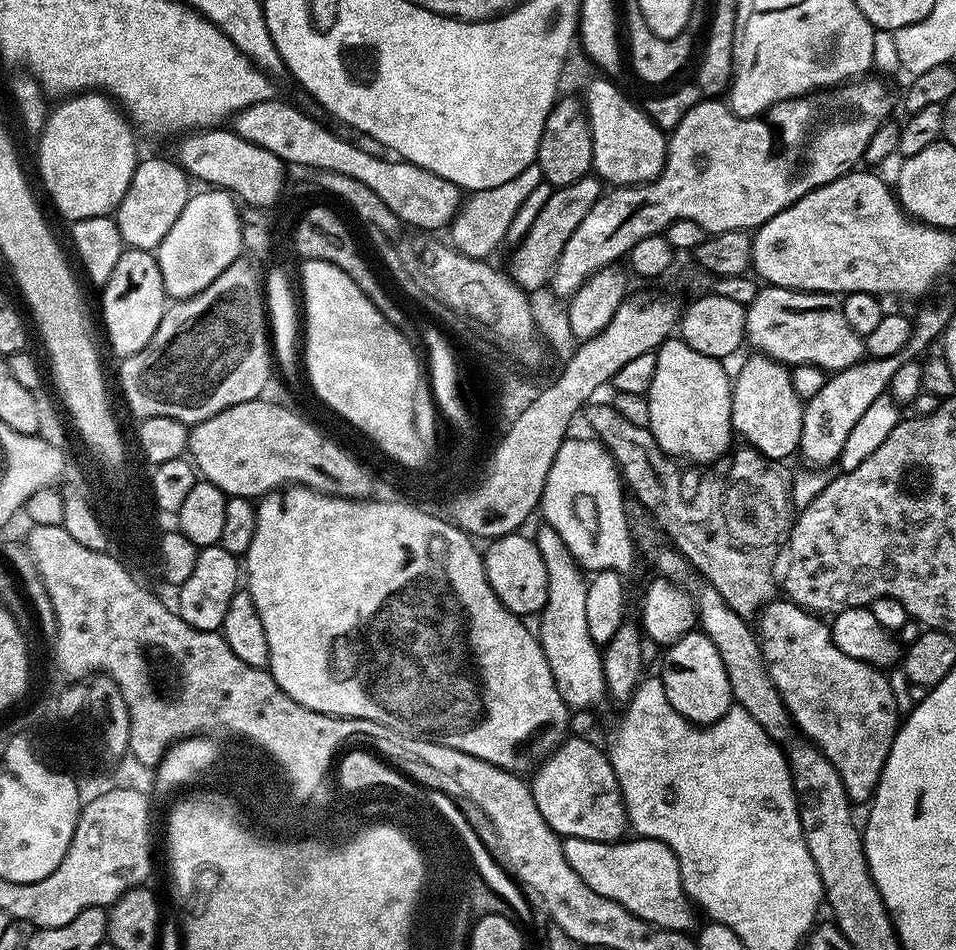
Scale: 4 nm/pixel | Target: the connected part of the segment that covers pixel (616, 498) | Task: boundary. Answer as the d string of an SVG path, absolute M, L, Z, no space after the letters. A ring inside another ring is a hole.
M596 438L590 440L565 439L564 445L546 474L546 486L540 499L539 511L544 512L543 523L558 532L562 541L569 547L570 554L585 573L591 574L602 570L614 570L621 574L636 564L636 548L632 545L632 532L628 529L628 512L624 509L625 485L622 483L621 470L607 448Z

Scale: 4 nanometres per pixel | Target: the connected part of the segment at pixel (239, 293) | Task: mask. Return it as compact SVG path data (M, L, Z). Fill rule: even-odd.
M237 262L226 270L222 270L222 274L218 274L218 278L214 278L214 282L210 282L210 286L206 286L206 290L202 290L193 296L188 296L185 300L169 303L164 309L162 322L158 322L158 330L154 330L154 338L150 338L150 342L146 342L146 346L142 350L138 350L132 356L123 357L119 361L120 388L128 395L128 408L136 415L136 418L145 416L178 418L182 423L191 426L210 418L214 414L218 414L222 410L226 410L230 406L234 406L238 402L255 400L265 395L270 381L268 371L271 370L272 372L274 368L274 360L270 355L270 331L269 318L266 315L265 307L265 289L262 287L261 277L259 275L256 277L255 270L244 263Z

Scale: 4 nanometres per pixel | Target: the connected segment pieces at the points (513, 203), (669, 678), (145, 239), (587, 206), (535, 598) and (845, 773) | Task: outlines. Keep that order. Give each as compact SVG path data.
M533 163L517 177L491 187L490 190L471 193L462 203L455 219L450 225L449 237L454 248L468 257L487 259L502 242L507 239L509 226L524 200L543 182L539 164Z
M693 630L678 638L678 642L667 645L665 652L668 653L664 656L664 669L658 672L658 676L663 681L670 706L691 724L707 726L718 722L734 701L730 678L726 678L726 666L722 666L722 658L714 642L710 642L705 632Z
M160 156L154 157L153 160L141 159L134 170L134 178L130 178L130 186L114 213L116 225L122 234L125 245L145 250L159 248L162 238L166 238L166 234L170 234L170 226L174 226L174 222L178 222L178 214L182 214L182 210L186 206L190 195L188 184L190 185L188 173L176 163L175 159L163 160Z
M595 175L584 176L578 182L567 184L565 188L557 188L550 194L549 200L542 206L541 212L534 218L529 228L519 243L515 245L516 253L512 261L506 265L512 280L516 285L525 290L540 288L551 281L554 270L558 266L558 258L562 258L562 246L566 246L570 234L578 230L578 222L590 214L594 202L598 202L602 195L602 184Z
M524 534L510 536L497 536L487 545L483 553L486 578L498 594L498 598L512 611L515 616L521 618L535 617L540 614L547 602L547 576L546 566L543 565L542 555L539 554L535 539L528 540Z
M787 598L771 600L759 613L759 620L758 639L764 665L772 685L778 690L786 710L792 716L792 723L819 748L821 754L832 763L834 770L838 770L853 805L867 805L882 778L896 729L902 723L902 711L896 705L896 692L891 682L880 673L883 671L879 667L858 658L850 658L850 654L842 654L832 637L829 621L809 612L807 608L800 608Z

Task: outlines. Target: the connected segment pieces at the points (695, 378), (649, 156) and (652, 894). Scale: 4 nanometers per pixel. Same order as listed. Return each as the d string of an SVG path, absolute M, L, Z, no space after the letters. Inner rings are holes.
M681 338L665 340L655 353L654 382L646 393L650 406L647 428L669 457L685 456L696 466L718 459L734 441L730 372L719 359L692 350Z
M600 78L604 80L592 80L588 84L588 100L586 99L586 111L588 113L588 125L592 127L592 166L595 175L599 177L605 185L608 186L627 186L629 184L651 184L652 181L657 180L662 174L664 169L664 163L666 162L666 154L668 153L668 142L666 139L665 129L659 128L657 124L648 117L647 112L644 111L643 107L639 103L635 104L630 97L624 92L619 92L614 85L611 84L611 79Z
M573 836L567 837L563 845L566 862L570 862L574 874L578 874L594 894L602 894L602 898L618 902L630 910L630 914L653 924L655 928L669 928L675 932L691 929L694 905L684 893L680 863L670 846L643 838L607 844Z

